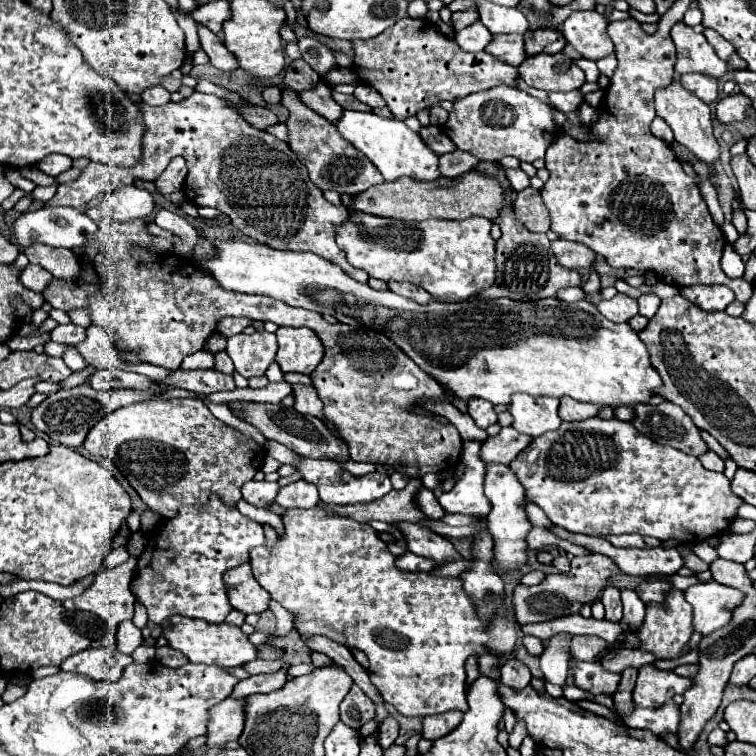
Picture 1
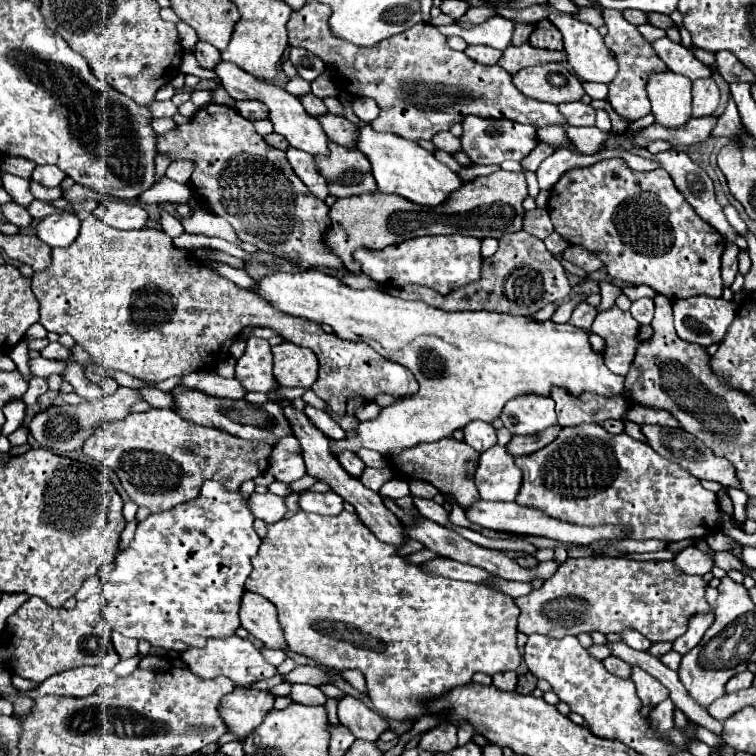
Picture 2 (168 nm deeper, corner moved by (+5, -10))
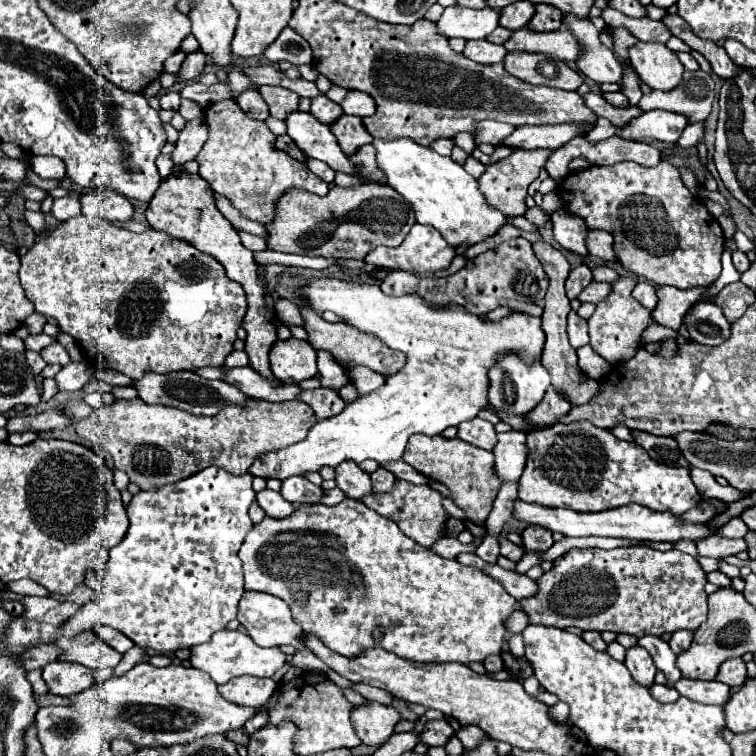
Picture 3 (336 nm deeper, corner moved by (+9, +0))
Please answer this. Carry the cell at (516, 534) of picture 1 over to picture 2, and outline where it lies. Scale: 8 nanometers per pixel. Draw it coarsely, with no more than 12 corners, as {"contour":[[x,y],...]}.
{"contour":[[504,446],[480,454],[482,500],[514,502],[522,472]]}

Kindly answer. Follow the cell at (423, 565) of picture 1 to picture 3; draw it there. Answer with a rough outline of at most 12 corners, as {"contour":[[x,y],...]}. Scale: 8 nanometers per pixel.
{"contour":[[474,552],[458,554],[464,566],[474,566],[498,580],[516,600],[536,594],[536,582],[524,574],[488,564]]}

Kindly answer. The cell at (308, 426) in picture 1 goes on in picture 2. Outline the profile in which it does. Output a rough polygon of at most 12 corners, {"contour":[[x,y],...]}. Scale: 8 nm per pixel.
{"contour":[[176,386],[174,412],[240,438],[292,434],[276,402],[250,404]]}

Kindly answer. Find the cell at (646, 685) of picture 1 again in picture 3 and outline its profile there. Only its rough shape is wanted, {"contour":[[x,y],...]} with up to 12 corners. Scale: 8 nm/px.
{"contour":[[642,646],[626,650],[626,668],[640,686],[654,684],[656,666]]}

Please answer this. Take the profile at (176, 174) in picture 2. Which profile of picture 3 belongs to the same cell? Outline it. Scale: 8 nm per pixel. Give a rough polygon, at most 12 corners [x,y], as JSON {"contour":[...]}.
{"contour":[[204,118],[186,122],[180,130],[172,162],[194,160],[208,132]]}

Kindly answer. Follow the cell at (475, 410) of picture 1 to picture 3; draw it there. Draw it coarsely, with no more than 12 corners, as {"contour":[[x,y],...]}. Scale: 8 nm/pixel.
{"contour":[[482,418],[460,424],[458,438],[484,450],[496,444],[494,426]]}

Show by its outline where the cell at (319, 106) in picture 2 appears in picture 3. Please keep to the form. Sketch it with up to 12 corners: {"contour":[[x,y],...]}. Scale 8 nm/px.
{"contour":[[322,96],[312,98],[310,112],[322,124],[342,114],[342,108]]}

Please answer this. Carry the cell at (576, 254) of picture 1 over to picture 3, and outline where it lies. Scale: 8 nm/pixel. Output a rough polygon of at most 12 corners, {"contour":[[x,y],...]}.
{"contour":[[604,230],[586,234],[588,254],[602,262],[616,258],[614,238]]}

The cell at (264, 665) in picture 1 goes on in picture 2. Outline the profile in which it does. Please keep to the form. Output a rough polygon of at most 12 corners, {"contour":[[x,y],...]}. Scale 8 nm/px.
{"contour":[[296,666],[284,678],[312,686],[334,684],[320,668]]}

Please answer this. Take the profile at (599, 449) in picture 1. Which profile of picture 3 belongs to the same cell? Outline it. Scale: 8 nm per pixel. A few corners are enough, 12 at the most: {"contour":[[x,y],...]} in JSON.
{"contour":[[588,420],[528,432],[518,498],[676,516],[700,504],[666,466]]}

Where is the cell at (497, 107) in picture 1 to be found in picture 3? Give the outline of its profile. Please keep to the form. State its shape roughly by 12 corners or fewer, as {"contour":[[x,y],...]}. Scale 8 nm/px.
{"contour":[[476,122],[474,140],[500,146],[514,132],[512,124]]}

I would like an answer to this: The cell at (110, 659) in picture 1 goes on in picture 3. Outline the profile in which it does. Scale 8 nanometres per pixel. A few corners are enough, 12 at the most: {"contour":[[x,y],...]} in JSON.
{"contour":[[76,662],[42,670],[48,690],[70,696],[94,684],[94,670]]}

